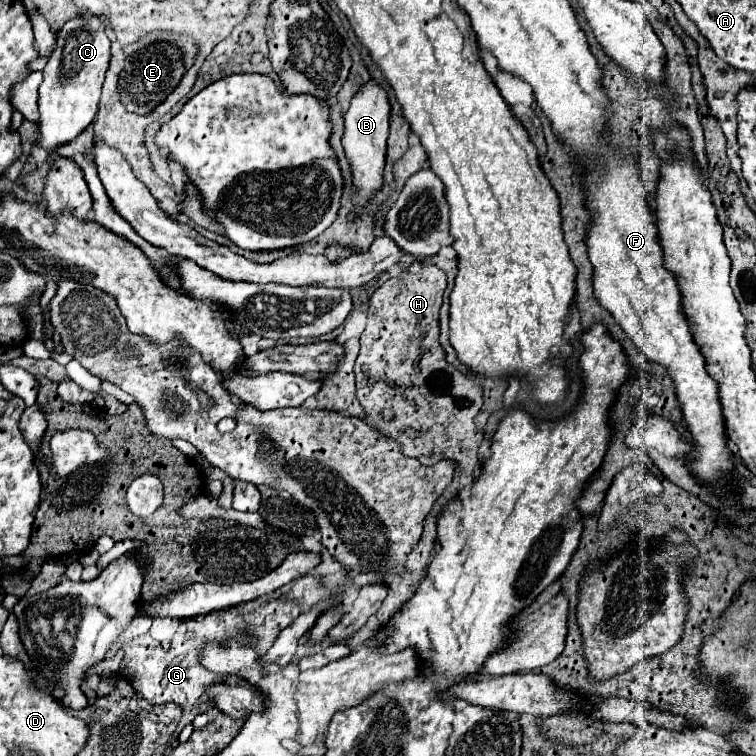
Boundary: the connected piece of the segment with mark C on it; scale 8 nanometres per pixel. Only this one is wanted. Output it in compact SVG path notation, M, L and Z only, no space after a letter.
M80 14L68 20L60 28L60 34L56 38L56 48L42 70L44 80L40 84L40 98L38 98L40 136L36 148L52 152L56 146L76 138L92 124L98 112L104 74L108 70L108 60L110 60L110 38L106 36L104 28L106 26L98 16L82 20Z

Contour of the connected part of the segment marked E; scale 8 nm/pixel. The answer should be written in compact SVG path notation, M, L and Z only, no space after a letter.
M158 42L148 48L142 48L138 54L128 56L124 62L124 70L120 72L118 78L118 92L120 92L120 102L126 104L128 112L136 112L140 116L150 114L160 102L166 100L166 96L178 86L182 80L186 68L182 62L182 52L174 48L168 42Z

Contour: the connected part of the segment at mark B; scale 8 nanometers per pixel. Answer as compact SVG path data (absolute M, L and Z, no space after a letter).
M368 80L352 96L350 108L344 118L346 118L346 132L342 136L342 144L346 150L346 158L352 166L354 184L358 186L354 204L356 208L360 208L372 196L372 192L376 192L382 186L386 140L388 140L388 118L390 118L390 104L388 104L386 90L376 80Z

